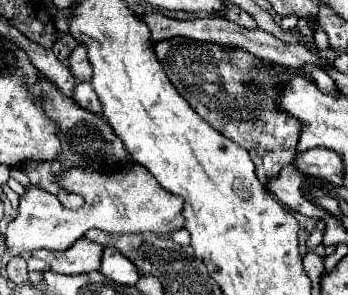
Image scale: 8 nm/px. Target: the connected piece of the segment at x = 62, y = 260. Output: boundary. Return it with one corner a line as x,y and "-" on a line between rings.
85,237
65,251
49,253
45,249
39,249
39,251
33,251
31,255
47,261
49,269
59,275
91,273
91,271
97,271
101,265
101,245
91,243

